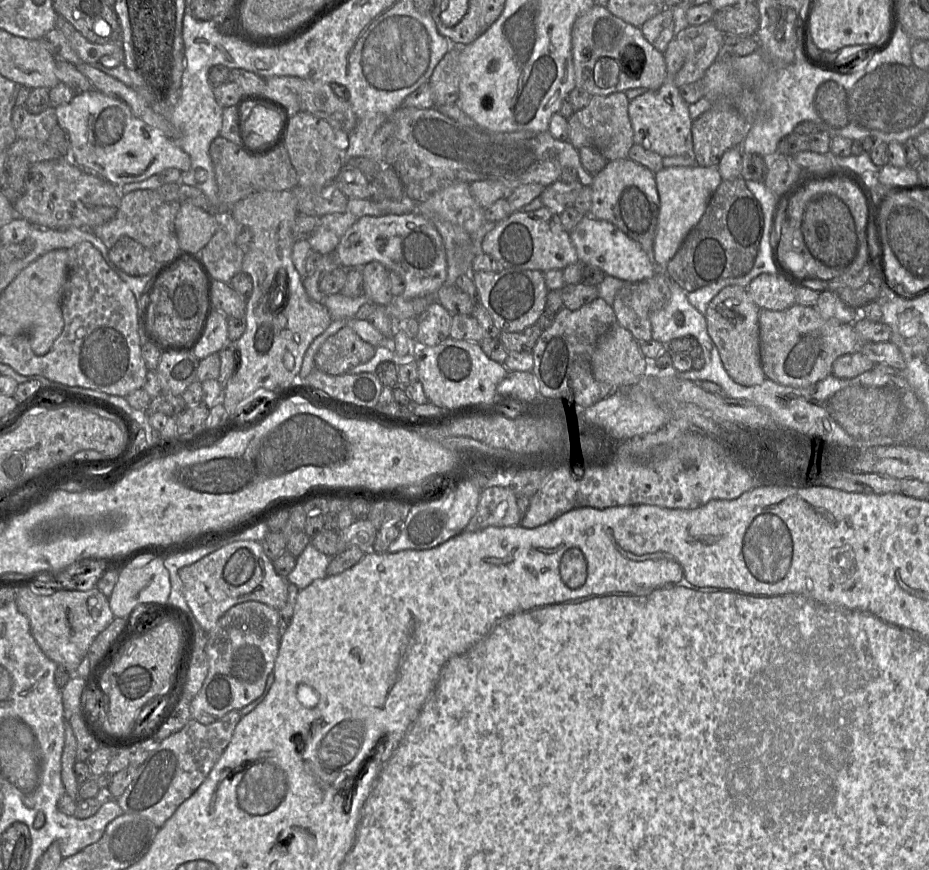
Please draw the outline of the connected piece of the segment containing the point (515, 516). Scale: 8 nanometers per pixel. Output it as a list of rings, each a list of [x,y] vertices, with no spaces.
[[[492,486],[481,491],[476,513],[465,527],[466,532],[484,528],[517,526],[521,517],[517,497],[507,486]]]

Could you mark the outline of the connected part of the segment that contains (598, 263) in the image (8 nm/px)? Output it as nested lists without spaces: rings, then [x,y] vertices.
[[[585,215],[570,232],[570,239],[576,248],[579,261],[584,265],[600,268],[606,275],[636,283],[650,279],[658,272],[658,267],[650,255],[608,221]]]

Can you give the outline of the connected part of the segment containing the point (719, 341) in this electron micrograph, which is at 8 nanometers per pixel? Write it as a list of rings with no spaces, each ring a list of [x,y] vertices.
[[[732,285],[720,290],[704,313],[707,332],[718,349],[726,372],[734,382],[744,387],[760,385],[766,379],[759,352],[759,311],[746,288]]]

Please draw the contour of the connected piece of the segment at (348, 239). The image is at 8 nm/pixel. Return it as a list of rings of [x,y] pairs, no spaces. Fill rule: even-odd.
[[[415,211],[403,215],[361,217],[342,236],[333,253],[322,255],[314,273],[303,278],[303,286],[312,300],[322,302],[325,297],[320,291],[322,266],[362,268],[372,261],[380,262],[390,272],[401,275],[405,288],[403,293],[396,297],[404,301],[425,295],[435,295],[447,281],[447,257],[443,239],[435,225]]]

